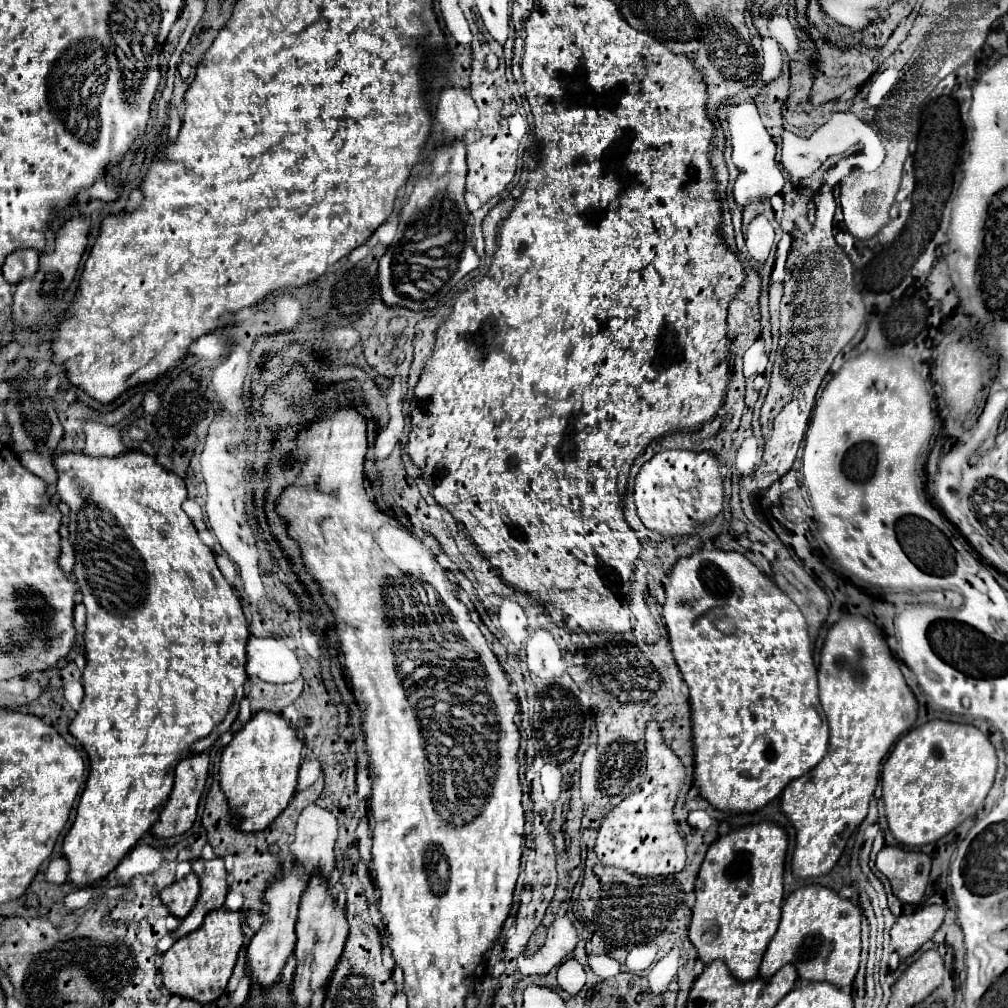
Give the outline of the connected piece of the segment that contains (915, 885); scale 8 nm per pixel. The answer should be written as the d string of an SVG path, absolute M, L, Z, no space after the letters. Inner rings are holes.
M883 847L875 859L877 869L889 879L893 893L903 903L919 903L929 883L931 859L925 853L903 851L899 847Z

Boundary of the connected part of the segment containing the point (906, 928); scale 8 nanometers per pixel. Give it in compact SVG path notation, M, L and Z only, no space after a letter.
M941 905L923 907L917 913L897 917L891 927L891 945L903 957L911 957L923 943L927 943L941 927L945 909Z

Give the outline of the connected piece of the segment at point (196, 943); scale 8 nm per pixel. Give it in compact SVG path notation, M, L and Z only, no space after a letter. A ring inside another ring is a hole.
M225 907L213 909L207 913L203 925L177 939L171 949L161 957L161 975L163 975L163 985L171 995L181 995L185 999L195 999L199 1003L211 1003L217 1001L225 987L227 981L233 973L237 955L243 945L243 931L241 931L241 921L243 915L239 911L229 911Z

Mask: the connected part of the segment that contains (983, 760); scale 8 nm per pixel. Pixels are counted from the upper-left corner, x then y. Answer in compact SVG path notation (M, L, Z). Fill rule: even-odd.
M935 719L911 729L897 741L881 771L889 831L899 843L911 847L939 841L981 807L995 771L995 747L977 727Z

